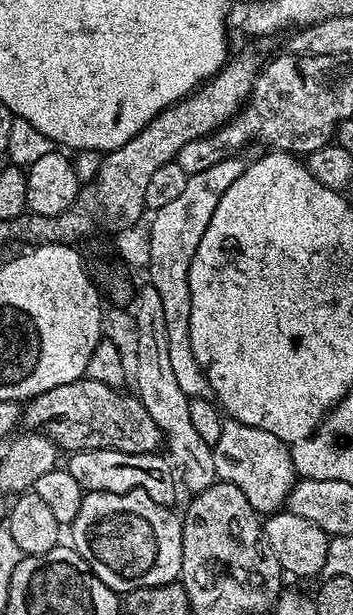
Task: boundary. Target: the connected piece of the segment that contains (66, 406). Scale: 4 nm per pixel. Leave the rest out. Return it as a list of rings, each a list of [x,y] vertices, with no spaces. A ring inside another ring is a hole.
[[[88,377],[79,378],[70,384],[58,384],[58,388],[50,388],[27,401],[22,410],[22,422],[29,431],[46,432],[61,451],[157,453],[164,442],[164,433],[158,424],[154,424],[150,412],[146,412],[135,393],[123,394],[124,392],[123,389]]]

